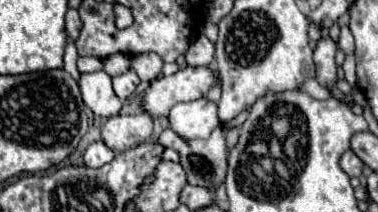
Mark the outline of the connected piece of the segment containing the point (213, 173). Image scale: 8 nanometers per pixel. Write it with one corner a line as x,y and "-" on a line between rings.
167,128
163,130
159,144
181,154
181,166
187,172
189,184
215,188
225,178
227,146
223,128
217,128
207,140
183,140
179,134

